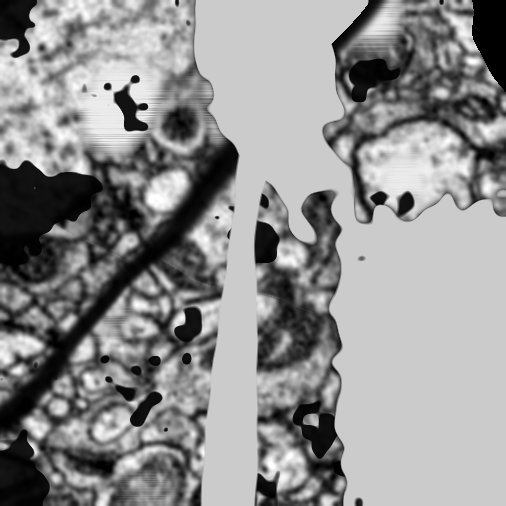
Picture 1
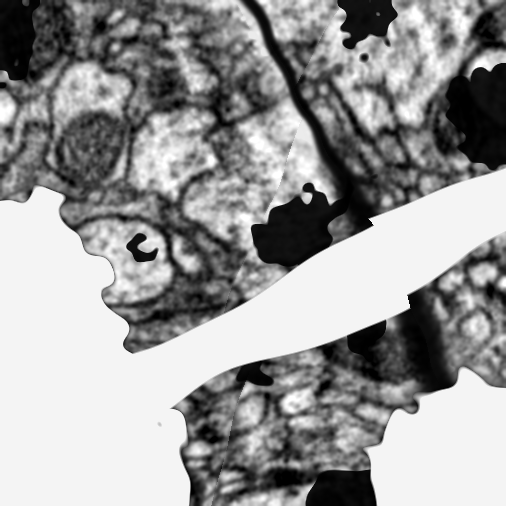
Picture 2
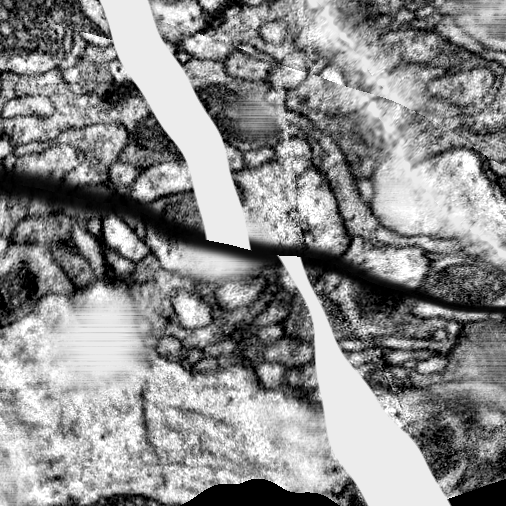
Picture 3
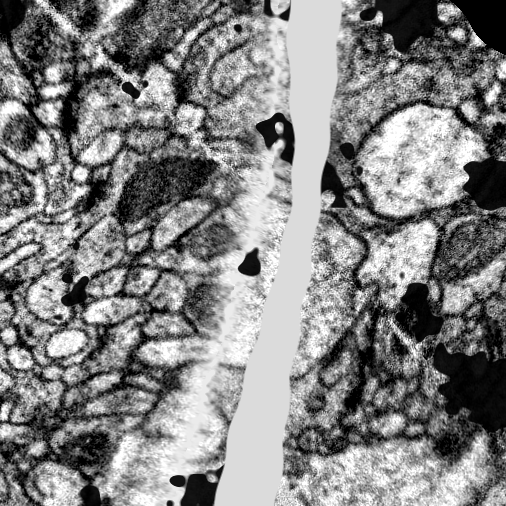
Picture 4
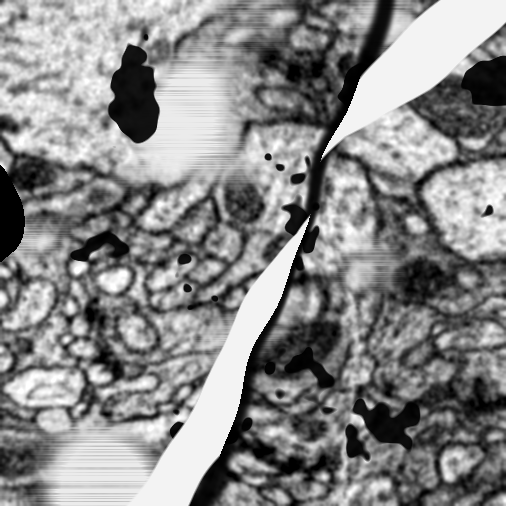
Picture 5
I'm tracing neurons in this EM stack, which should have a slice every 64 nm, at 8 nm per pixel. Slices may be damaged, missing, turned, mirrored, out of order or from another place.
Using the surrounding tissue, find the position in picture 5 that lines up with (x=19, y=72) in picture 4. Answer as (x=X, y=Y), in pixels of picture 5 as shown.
(x=259, y=504)

